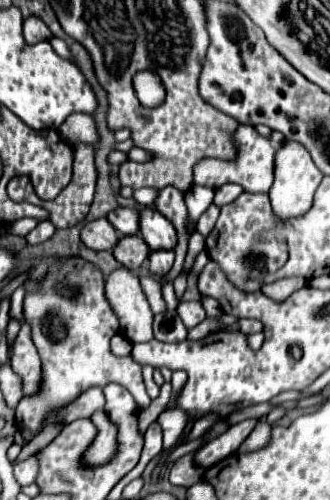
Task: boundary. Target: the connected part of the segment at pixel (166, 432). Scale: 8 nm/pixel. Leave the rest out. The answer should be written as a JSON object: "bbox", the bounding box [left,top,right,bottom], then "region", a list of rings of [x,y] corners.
{"bbox":[157,409,187,449],"region":[[[165,409],[157,423],[163,429],[163,449],[169,449],[171,445],[177,443],[177,439],[181,439],[185,427],[187,427],[187,413],[183,409]]]}

